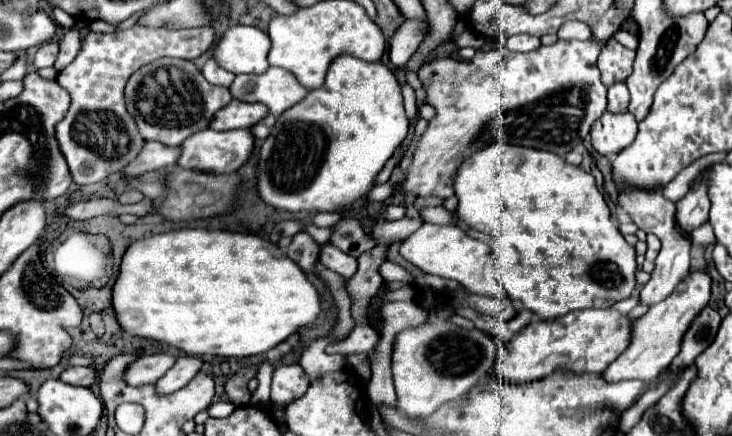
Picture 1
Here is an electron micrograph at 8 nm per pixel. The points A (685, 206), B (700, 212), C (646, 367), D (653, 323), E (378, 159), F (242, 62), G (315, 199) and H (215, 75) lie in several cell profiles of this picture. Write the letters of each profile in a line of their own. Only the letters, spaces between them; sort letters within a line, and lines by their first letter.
A B
C D
E G
F
H

